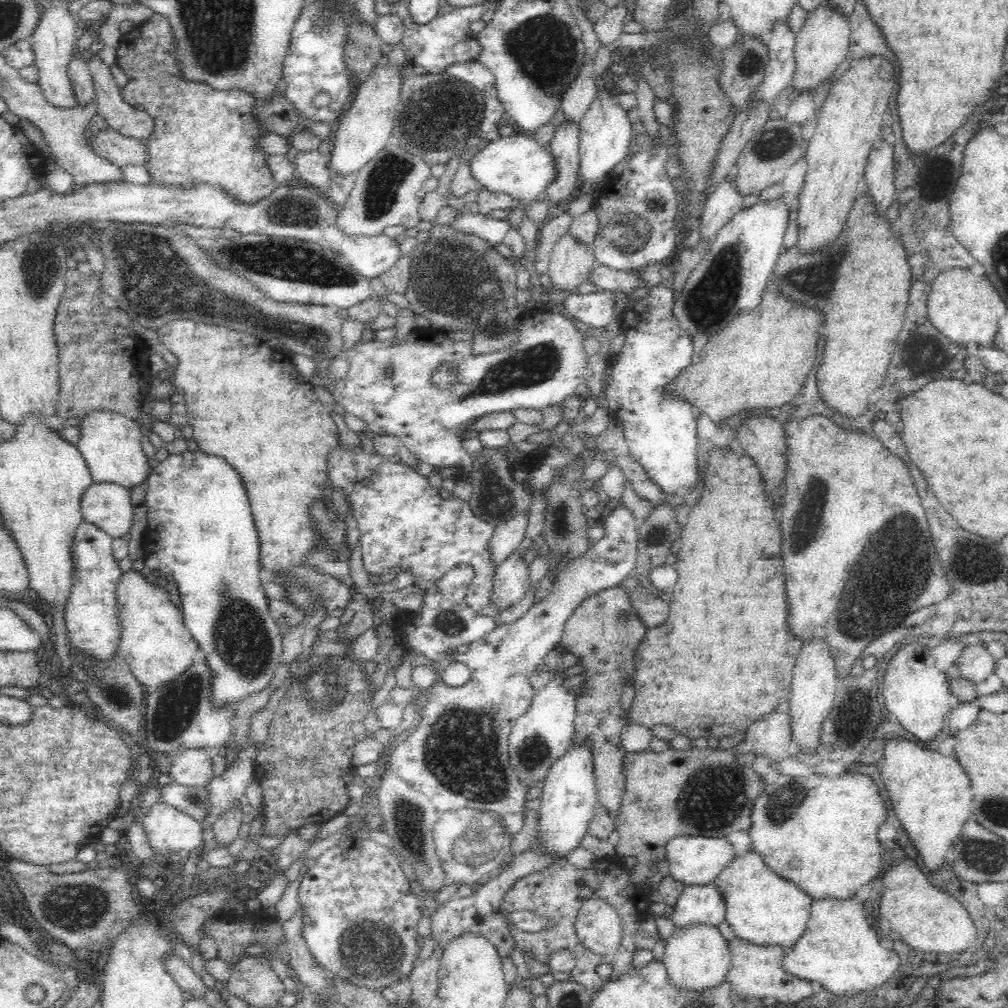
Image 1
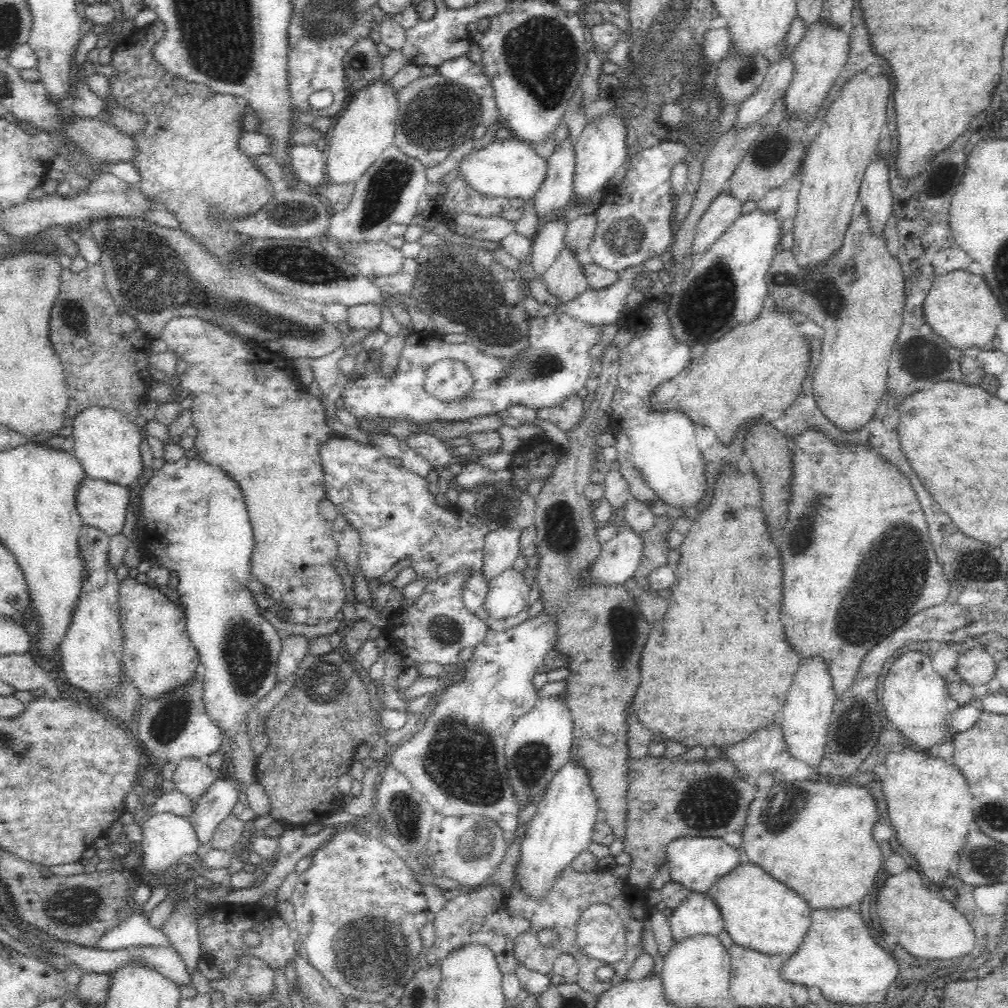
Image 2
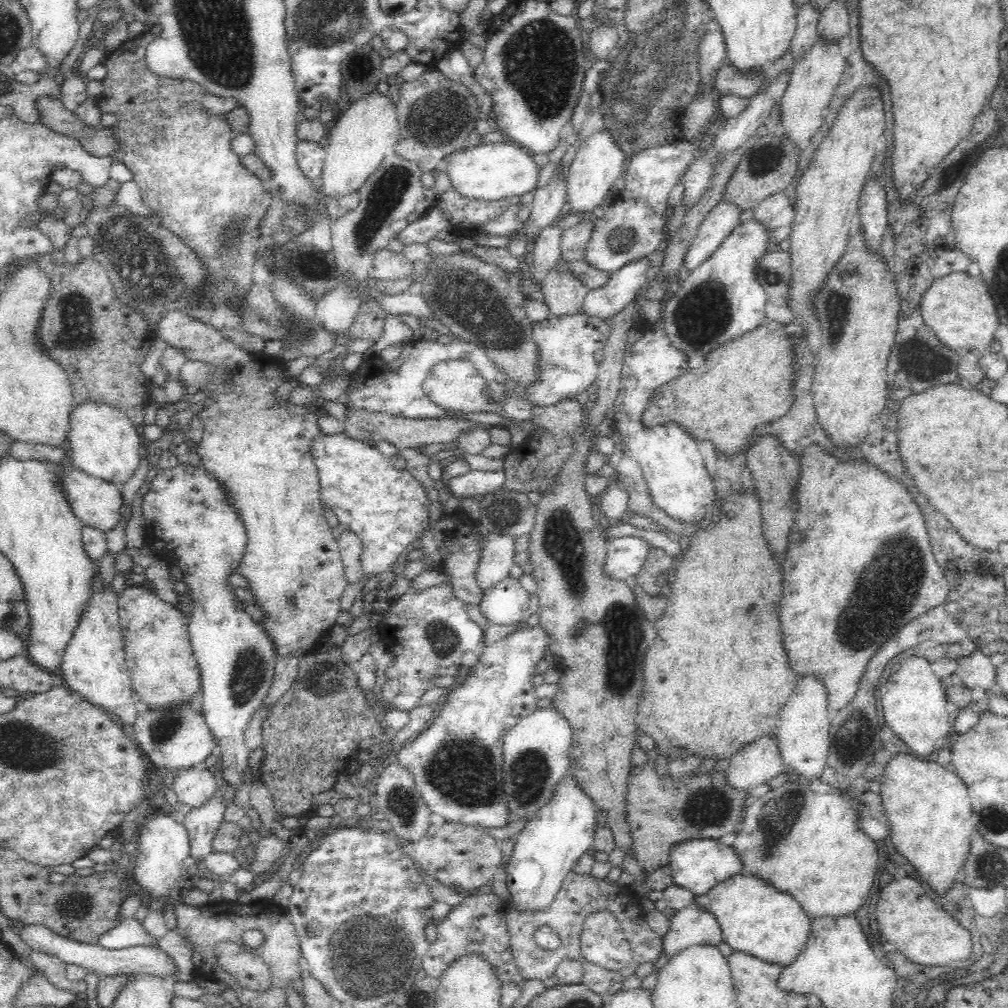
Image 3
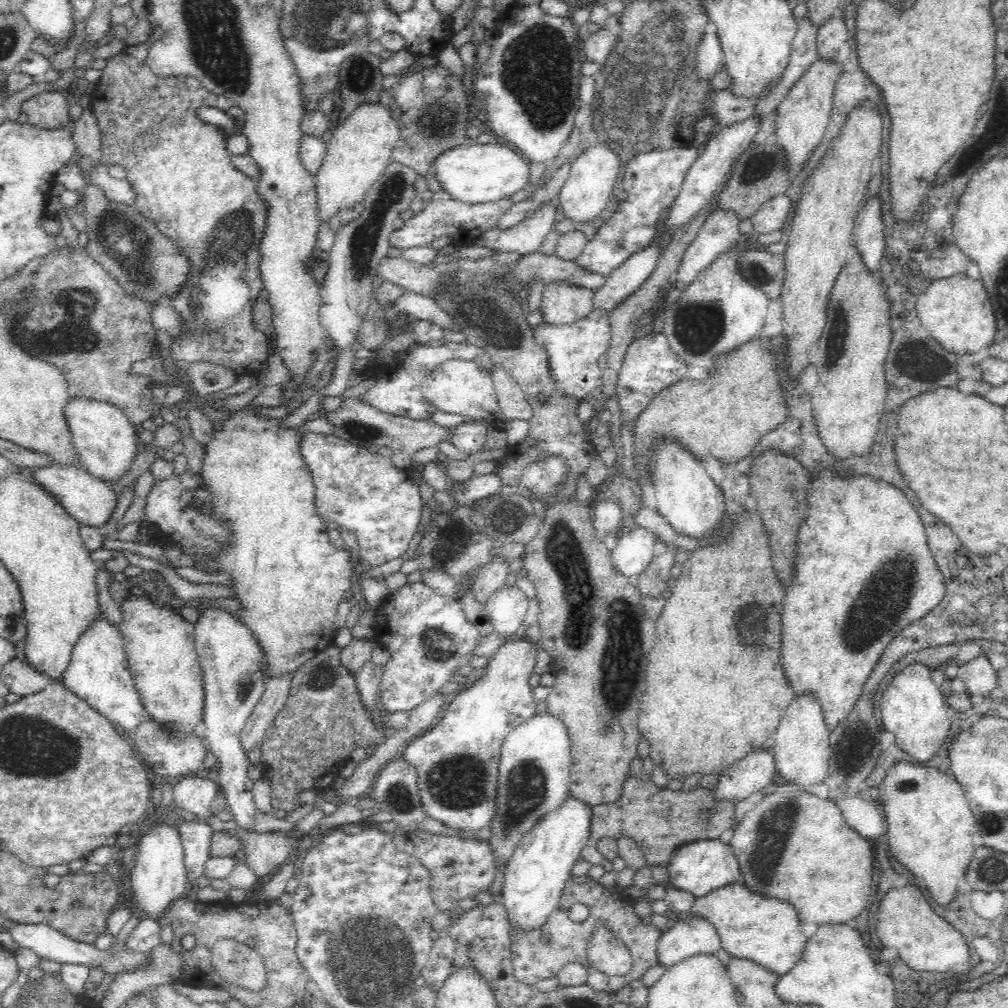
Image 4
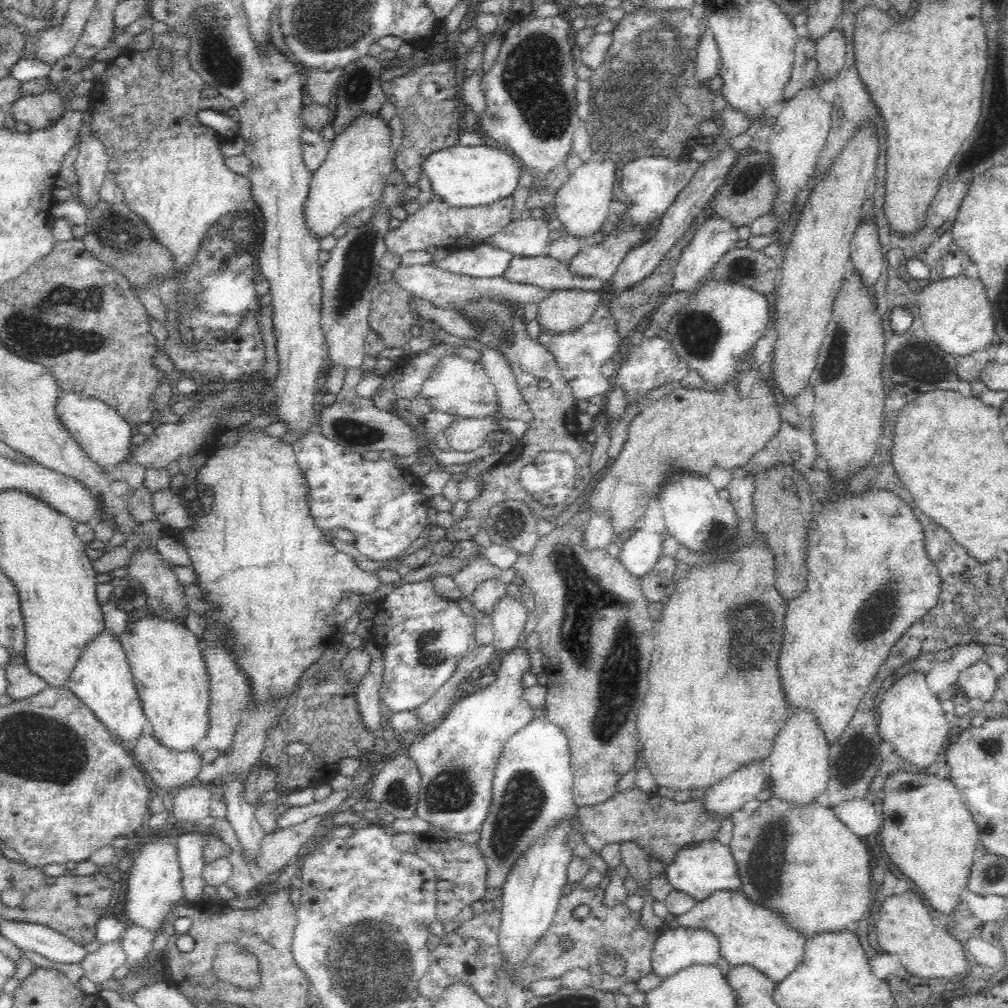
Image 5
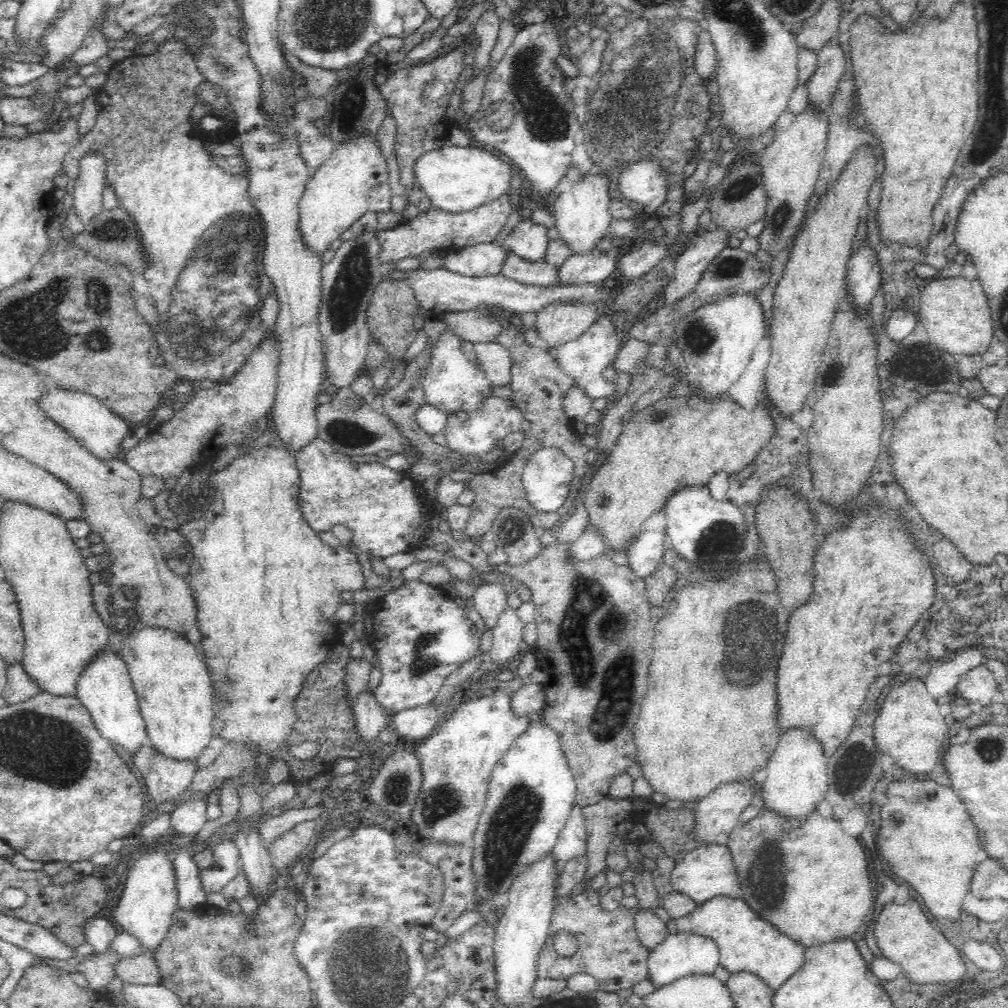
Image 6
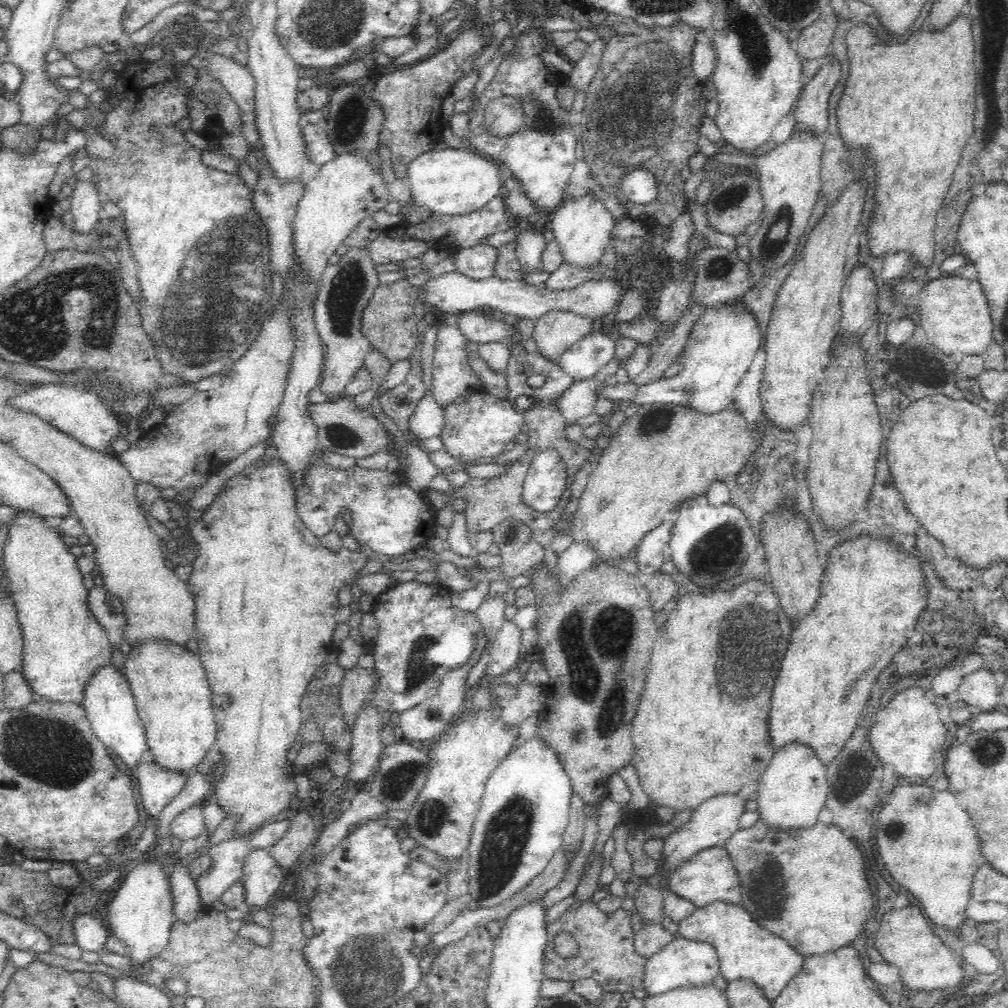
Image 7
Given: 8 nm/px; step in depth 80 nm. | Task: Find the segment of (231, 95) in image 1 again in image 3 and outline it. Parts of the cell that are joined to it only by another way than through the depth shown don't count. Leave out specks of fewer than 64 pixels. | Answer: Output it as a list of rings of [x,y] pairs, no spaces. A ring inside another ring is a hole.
[[[159,22],[150,24],[140,36],[126,39],[120,48],[107,55],[104,65],[107,74],[102,80],[104,90],[99,102],[103,114],[117,116],[118,123],[110,128],[118,139],[124,141],[125,146],[124,151],[112,157],[112,160],[121,161],[131,171],[142,200],[156,215],[160,215],[160,226],[178,234],[210,265],[210,272],[217,274],[216,277],[210,278],[212,282],[209,293],[206,294],[209,304],[202,304],[202,308],[196,306],[196,310],[192,308],[188,315],[214,325],[224,337],[238,343],[246,351],[262,351],[265,341],[246,334],[235,309],[226,306],[228,302],[238,302],[238,296],[242,293],[236,293],[236,290],[246,291],[254,281],[254,255],[261,241],[258,224],[274,198],[266,182],[255,176],[243,164],[243,158],[232,149],[234,136],[229,136],[232,134],[232,126],[226,116],[234,108],[242,106],[241,103],[232,97],[224,98],[207,92],[200,84],[191,80],[157,75],[148,68],[147,46],[159,37],[162,31]]]

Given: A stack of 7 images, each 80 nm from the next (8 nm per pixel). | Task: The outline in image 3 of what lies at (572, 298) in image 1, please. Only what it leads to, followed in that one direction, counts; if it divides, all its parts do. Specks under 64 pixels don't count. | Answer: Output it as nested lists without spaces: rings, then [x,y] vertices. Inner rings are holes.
[[[647,258],[630,262],[611,273],[610,280],[599,289],[589,289],[583,296],[578,314],[609,322],[622,312],[636,297],[636,292],[646,286],[653,271]]]

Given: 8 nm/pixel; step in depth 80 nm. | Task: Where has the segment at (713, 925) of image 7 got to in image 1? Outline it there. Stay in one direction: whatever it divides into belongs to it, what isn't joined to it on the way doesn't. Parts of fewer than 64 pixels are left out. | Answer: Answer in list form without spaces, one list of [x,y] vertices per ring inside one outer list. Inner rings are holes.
[[[754,848],[735,854],[716,875],[718,889],[726,899],[725,920],[735,936],[758,944],[778,944],[790,948],[810,920],[812,897],[794,881],[778,875]]]

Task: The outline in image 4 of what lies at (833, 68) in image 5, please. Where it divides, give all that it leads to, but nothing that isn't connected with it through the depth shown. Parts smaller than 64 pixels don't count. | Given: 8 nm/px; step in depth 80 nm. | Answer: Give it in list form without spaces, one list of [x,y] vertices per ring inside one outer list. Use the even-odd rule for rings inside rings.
[[[830,15],[817,30],[817,55],[836,59],[838,50],[847,42],[848,27],[844,16]]]

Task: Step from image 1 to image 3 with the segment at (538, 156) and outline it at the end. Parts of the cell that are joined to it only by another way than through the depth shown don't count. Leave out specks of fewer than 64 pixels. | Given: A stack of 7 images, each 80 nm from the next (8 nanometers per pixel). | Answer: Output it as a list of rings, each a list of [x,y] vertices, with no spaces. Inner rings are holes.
[[[501,140],[492,144],[477,144],[471,148],[458,150],[446,158],[442,170],[460,193],[482,200],[508,199],[522,196],[538,186],[540,164],[534,162],[533,154],[511,140]]]

